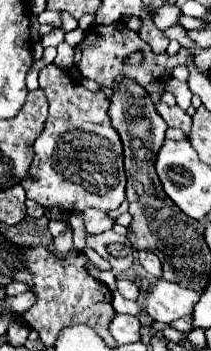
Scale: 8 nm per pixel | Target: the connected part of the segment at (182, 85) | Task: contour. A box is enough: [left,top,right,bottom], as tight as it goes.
[164,77,193,110]

